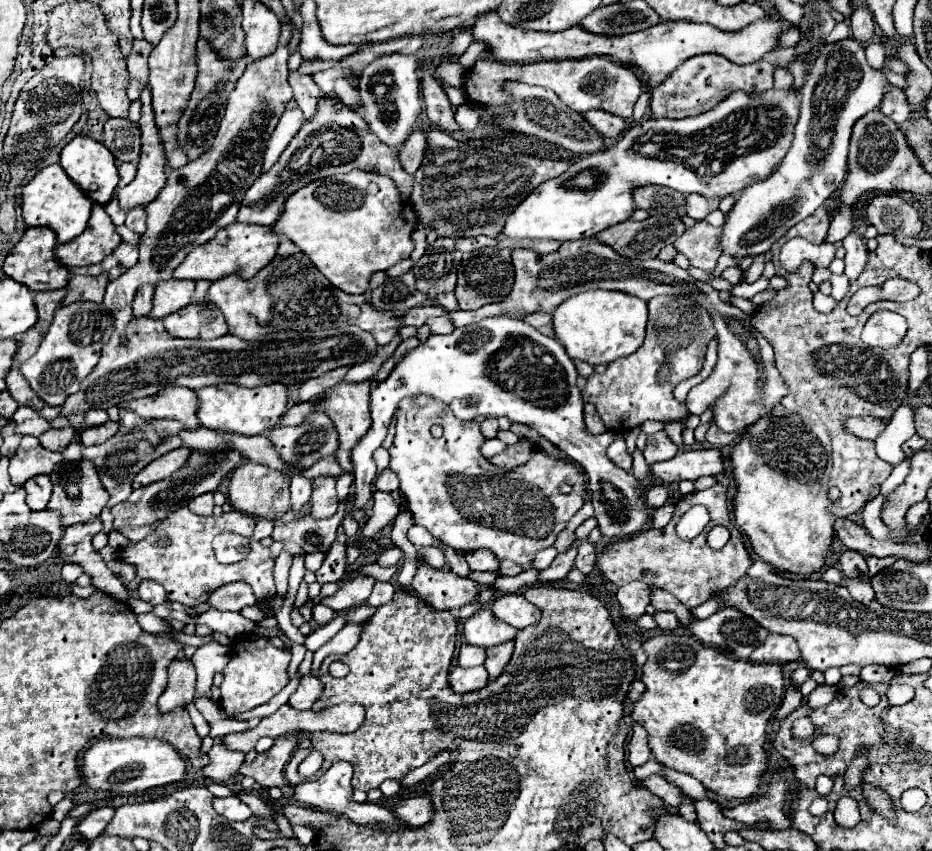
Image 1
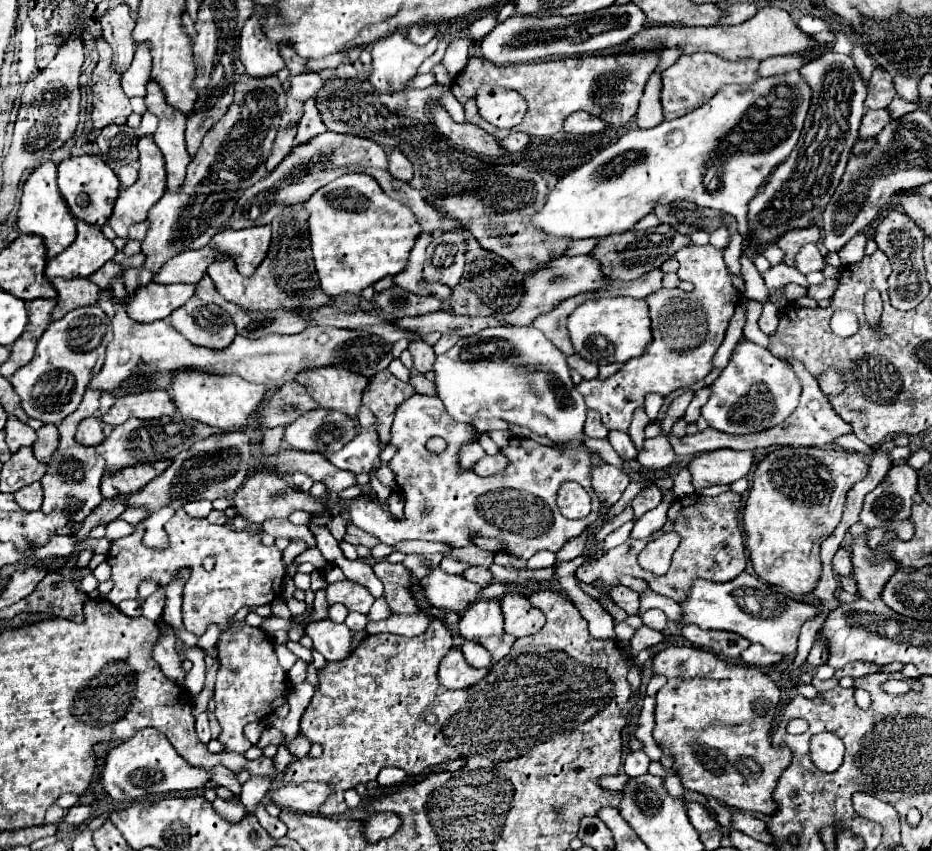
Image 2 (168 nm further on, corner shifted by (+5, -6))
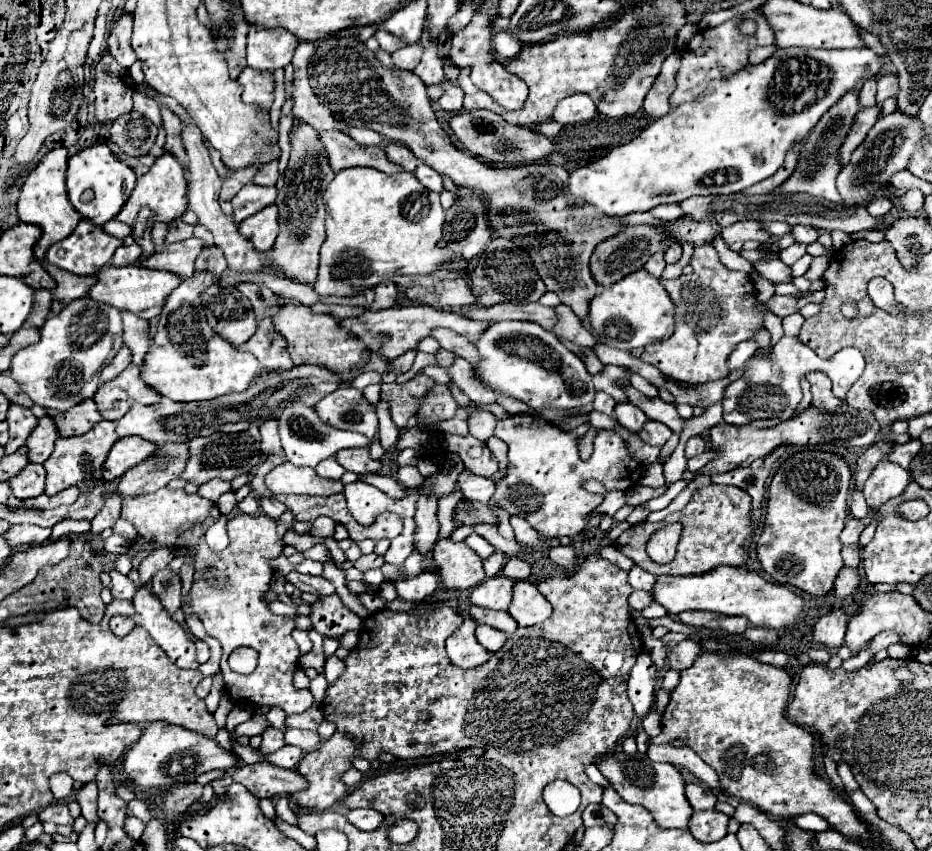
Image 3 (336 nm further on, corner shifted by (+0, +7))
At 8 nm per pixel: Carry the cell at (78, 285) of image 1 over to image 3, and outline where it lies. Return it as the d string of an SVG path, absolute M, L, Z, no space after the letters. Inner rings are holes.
M44 264L46 272L54 278L56 288L52 290L52 312L60 312L66 304L70 304L72 300L86 296L88 290L94 286L96 276L76 276L76 274L68 274L66 270L60 270L58 266L52 264Z

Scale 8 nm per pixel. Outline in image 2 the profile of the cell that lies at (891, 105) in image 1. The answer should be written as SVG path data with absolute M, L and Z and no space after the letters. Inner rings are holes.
M889 109L867 111L863 117L863 123L861 123L861 129L859 129L859 137L863 137L863 139L877 137L877 133L891 121L893 121L893 117L891 117Z

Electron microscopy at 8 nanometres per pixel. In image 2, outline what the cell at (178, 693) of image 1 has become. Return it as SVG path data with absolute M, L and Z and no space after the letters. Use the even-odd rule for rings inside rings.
M169 627L169 633L167 635L161 635L159 637L159 643L155 645L153 649L153 659L159 663L163 675L173 681L175 685L183 687L185 685L185 669L181 667L181 657L175 649L175 633L173 629Z

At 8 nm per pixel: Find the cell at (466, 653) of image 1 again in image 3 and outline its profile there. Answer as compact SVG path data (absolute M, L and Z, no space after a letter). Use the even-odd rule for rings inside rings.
M484 624L476 628L476 638L488 652L498 652L506 642L504 632L500 632L500 630L492 628L492 626L484 626Z

